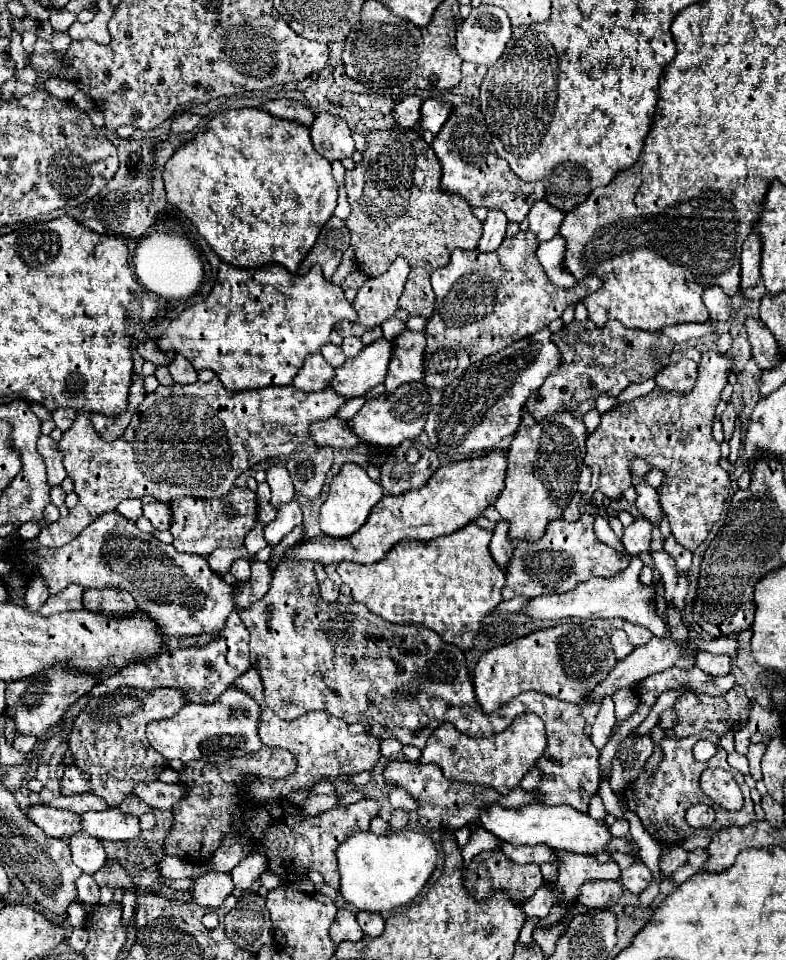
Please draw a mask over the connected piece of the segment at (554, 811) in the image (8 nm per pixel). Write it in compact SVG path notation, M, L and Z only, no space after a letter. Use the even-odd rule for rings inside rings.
M528 804L520 808L502 808L490 806L482 814L482 826L492 832L496 838L506 840L514 846L520 844L548 844L556 850L576 852L576 854L598 854L612 842L612 832L608 830L604 820L594 820L588 812L576 812L576 808L568 808L568 804L558 806L544 806L544 804Z

